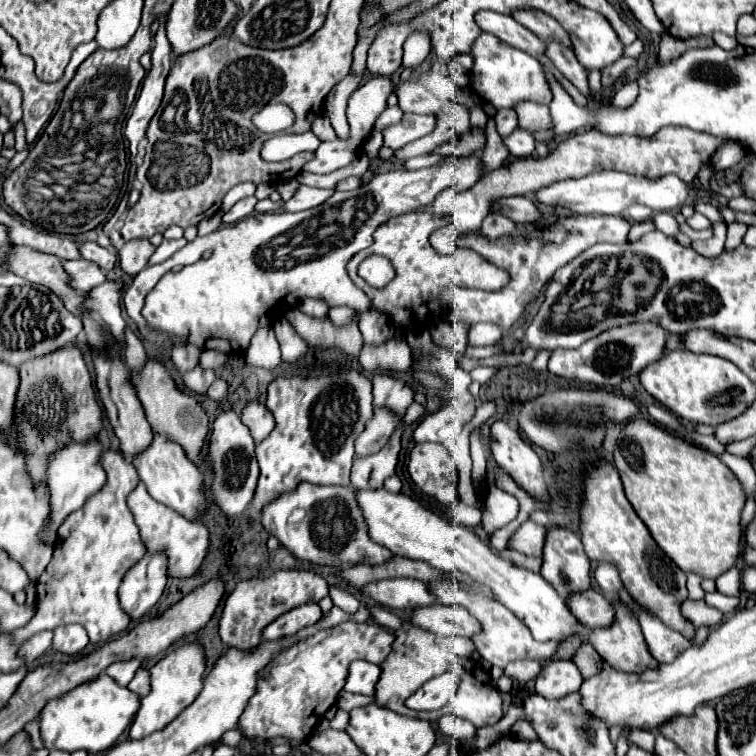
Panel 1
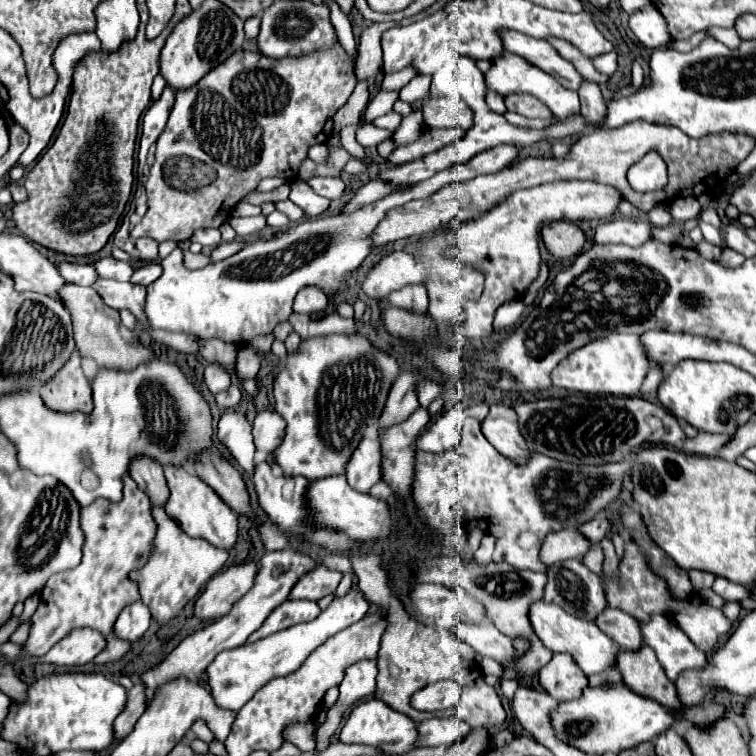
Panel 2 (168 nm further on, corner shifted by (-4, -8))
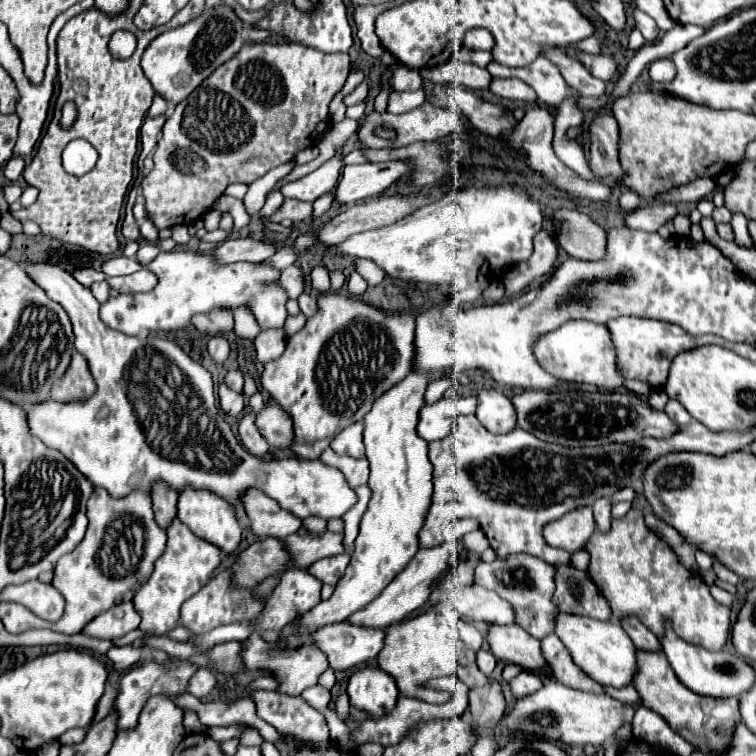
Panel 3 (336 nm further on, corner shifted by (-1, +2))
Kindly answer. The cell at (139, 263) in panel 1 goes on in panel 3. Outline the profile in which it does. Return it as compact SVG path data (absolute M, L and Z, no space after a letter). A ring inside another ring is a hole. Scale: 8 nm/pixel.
M147 221L139 226L140 234L144 238L144 240L148 242L156 242L159 237L159 230L155 227L155 225Z

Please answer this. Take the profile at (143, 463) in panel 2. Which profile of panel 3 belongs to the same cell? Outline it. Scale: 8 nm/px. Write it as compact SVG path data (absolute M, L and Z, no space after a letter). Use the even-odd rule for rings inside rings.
M156 484L154 492L152 492L152 504L154 504L154 514L156 514L156 522L160 528L168 528L170 522L176 518L176 502L178 502L178 494L174 490L170 490L168 486Z

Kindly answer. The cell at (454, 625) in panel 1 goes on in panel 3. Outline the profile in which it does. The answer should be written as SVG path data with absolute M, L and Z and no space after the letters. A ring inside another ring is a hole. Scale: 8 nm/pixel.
M518 624L512 626L490 626L486 640L490 642L492 654L502 662L520 664L526 670L546 668L546 658L540 652L540 640L530 636Z

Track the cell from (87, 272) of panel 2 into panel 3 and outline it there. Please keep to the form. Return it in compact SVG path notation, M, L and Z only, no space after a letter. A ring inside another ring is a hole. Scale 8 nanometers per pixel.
M82 268L82 270L76 270L74 272L74 278L80 284L84 284L86 288L90 288L94 282L102 282L106 278L106 274L100 272L100 270L94 270L94 268Z

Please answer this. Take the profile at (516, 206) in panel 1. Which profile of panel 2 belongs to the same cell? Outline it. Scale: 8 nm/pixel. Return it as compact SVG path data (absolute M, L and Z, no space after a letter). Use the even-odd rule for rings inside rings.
M551 222L543 226L541 238L545 242L545 248L559 260L567 260L571 256L581 254L585 246L585 234L583 230L573 222Z

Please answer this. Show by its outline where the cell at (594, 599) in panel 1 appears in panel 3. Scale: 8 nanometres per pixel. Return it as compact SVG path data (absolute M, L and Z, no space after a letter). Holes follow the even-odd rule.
M624 618L624 622L620 622L622 624L622 628L630 634L630 638L632 638L632 642L636 644L636 648L638 650L644 650L644 652L660 652L662 648L660 648L660 640L642 624L642 622L638 622L638 618Z

